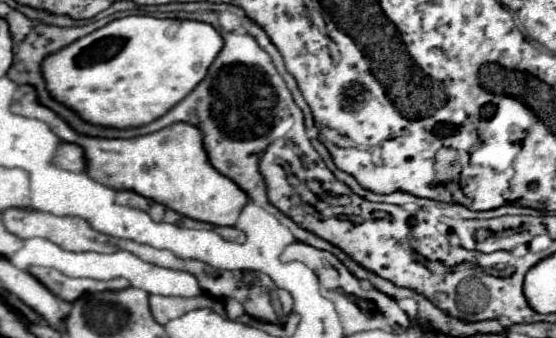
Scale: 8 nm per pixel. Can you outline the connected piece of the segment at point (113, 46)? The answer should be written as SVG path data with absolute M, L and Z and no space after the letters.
M126 16L62 48L42 64L50 92L86 122L136 128L164 116L206 76L222 50L220 32L206 22L154 16Z

